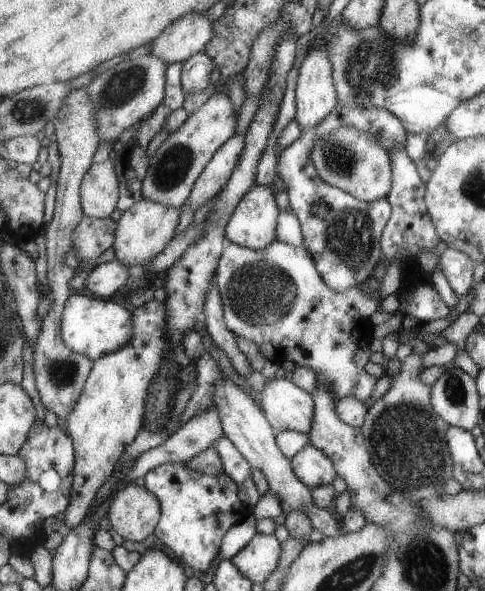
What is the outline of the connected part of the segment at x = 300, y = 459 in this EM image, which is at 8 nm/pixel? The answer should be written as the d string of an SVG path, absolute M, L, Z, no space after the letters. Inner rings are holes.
M309 443L292 458L296 475L313 490L321 485L335 482L336 464L313 443Z

